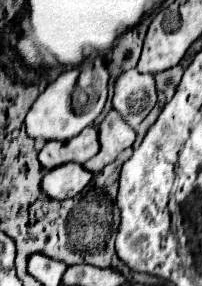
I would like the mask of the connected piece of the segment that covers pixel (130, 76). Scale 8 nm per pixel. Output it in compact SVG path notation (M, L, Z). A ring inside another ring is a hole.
M138 69L124 71L114 85L114 109L122 115L122 119L134 129L140 125L140 121L150 113L150 109L156 105L156 89L154 89L154 75L140 73Z

